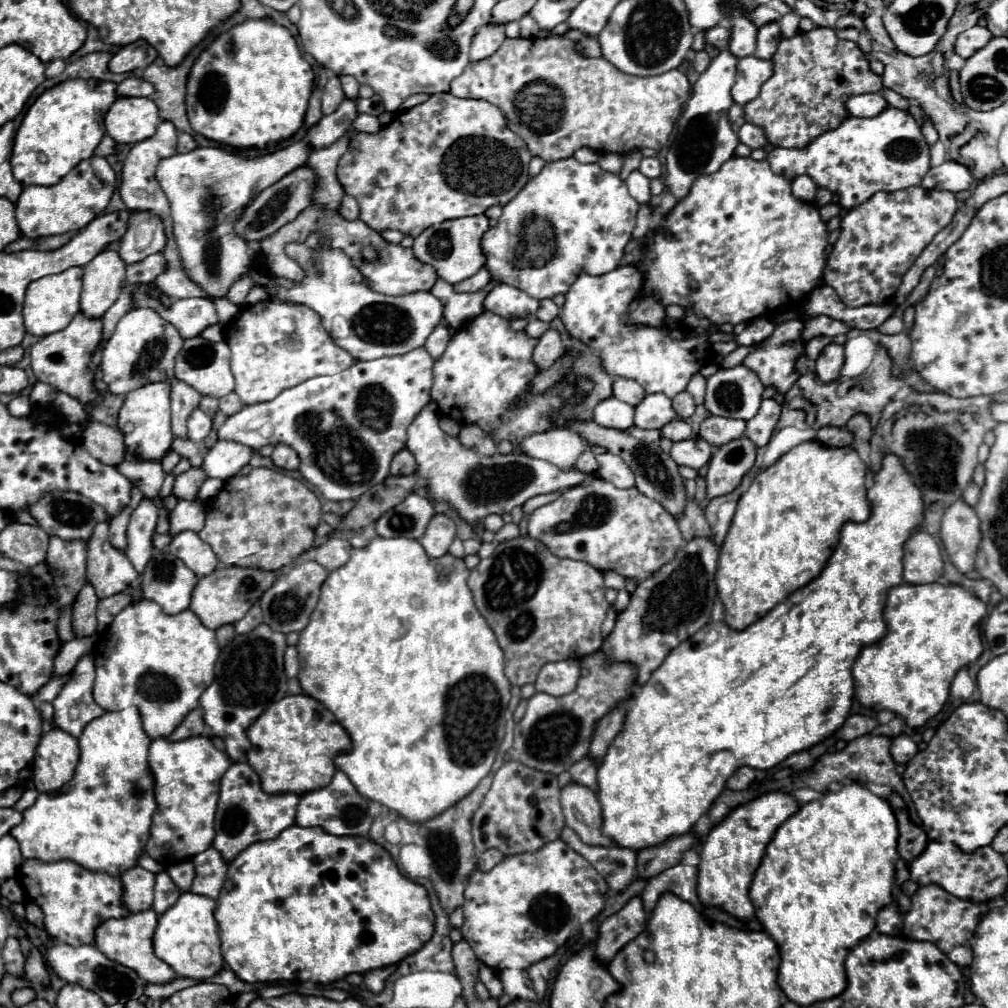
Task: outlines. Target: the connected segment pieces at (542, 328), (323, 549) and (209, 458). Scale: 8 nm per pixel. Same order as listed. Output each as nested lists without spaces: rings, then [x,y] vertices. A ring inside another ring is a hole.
[[[531,319],[531,321],[529,321],[529,325],[525,327],[525,333],[527,333],[529,337],[537,339],[537,337],[541,337],[541,335],[543,335],[547,329],[549,329],[549,323],[539,321],[539,319]]]
[[[329,537],[329,541],[315,549],[315,561],[323,565],[327,571],[339,569],[339,565],[345,565],[351,555],[351,543],[347,539]]]
[[[217,441],[205,455],[203,461],[203,471],[207,477],[217,477],[217,479],[229,479],[241,471],[249,463],[253,455],[253,449],[233,443],[233,441]]]

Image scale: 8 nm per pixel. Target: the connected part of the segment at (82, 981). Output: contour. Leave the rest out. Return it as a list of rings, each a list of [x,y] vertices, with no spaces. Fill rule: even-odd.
[[[57,943],[57,945],[49,947],[45,959],[57,977],[61,977],[67,983],[75,983],[75,985],[81,985],[83,989],[97,993],[105,1005],[127,1003],[129,999],[139,999],[143,995],[145,983],[139,979],[139,975],[133,969],[107,959],[95,945],[71,947],[67,943]]]

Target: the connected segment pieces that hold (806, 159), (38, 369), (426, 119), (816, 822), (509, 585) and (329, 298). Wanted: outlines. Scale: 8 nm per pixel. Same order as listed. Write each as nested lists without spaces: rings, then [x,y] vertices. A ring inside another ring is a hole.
[[[889,107],[871,119],[849,117],[805,149],[775,147],[767,153],[767,163],[773,173],[789,181],[795,181],[795,177],[803,173],[809,175],[817,187],[839,195],[837,201],[843,209],[855,209],[879,191],[899,191],[921,185],[921,179],[929,171],[929,147],[909,111]]]
[[[77,313],[73,317],[73,321],[63,331],[57,331],[57,333],[43,337],[29,351],[35,377],[39,381],[55,387],[57,391],[71,395],[83,407],[95,405],[97,403],[97,389],[95,389],[95,377],[93,377],[95,373],[89,367],[89,363],[91,363],[91,357],[93,357],[97,343],[101,341],[101,329],[103,329],[101,319],[89,319],[83,313]]]
[[[437,93],[425,103],[397,113],[395,119],[375,135],[355,133],[347,153],[339,161],[337,177],[345,193],[357,199],[361,207],[359,219],[371,229],[397,229],[417,237],[431,225],[481,215],[491,205],[507,205],[527,183],[529,161],[531,153],[525,141],[507,127],[507,119],[495,105],[477,99],[459,99],[451,93]]]
[[[845,783],[841,787],[841,791],[837,793],[831,793],[827,791],[821,799],[817,801],[811,801],[811,803],[805,803],[801,805],[801,809],[791,815],[779,829],[777,833],[773,835],[771,843],[767,845],[767,851],[765,851],[765,857],[753,877],[753,883],[751,883],[751,889],[749,889],[749,897],[755,905],[755,911],[757,911],[757,919],[761,921],[761,925],[765,927],[765,931],[775,939],[777,947],[779,947],[779,953],[781,953],[781,965],[779,965],[779,987],[783,989],[783,993],[793,1001],[797,1003],[799,1007],[807,1007],[807,1005],[813,1005],[817,1001],[825,1001],[825,999],[831,999],[831,997],[837,997],[839,993],[843,993],[843,989],[847,987],[847,975],[845,975],[845,957],[847,953],[865,937],[869,937],[875,929],[875,919],[877,919],[877,913],[891,905],[893,903],[893,883],[895,883],[895,863],[899,859],[899,853],[897,853],[897,821],[895,821],[895,815],[889,807],[889,803],[883,799],[883,797],[877,797],[873,795],[865,785],[859,785],[859,783]]]
[[[517,537],[513,541],[499,543],[495,553],[489,559],[483,559],[469,575],[469,589],[475,599],[475,607],[485,617],[493,633],[497,635],[499,647],[505,653],[505,675],[511,685],[523,687],[537,679],[539,669],[545,663],[561,661],[561,659],[583,659],[601,649],[603,635],[603,573],[595,567],[573,561],[573,559],[559,559],[555,557],[541,541],[531,537]]]
[[[311,233],[305,241],[289,243],[285,253],[299,263],[305,275],[297,287],[289,291],[275,289],[271,293],[317,311],[323,319],[323,327],[331,333],[335,343],[359,361],[395,357],[419,349],[443,319],[443,303],[433,293],[419,291],[401,297],[375,293],[367,277],[355,269],[347,253],[331,247],[321,233]]]

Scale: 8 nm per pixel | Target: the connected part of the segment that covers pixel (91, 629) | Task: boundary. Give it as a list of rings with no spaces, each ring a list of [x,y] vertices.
[[[87,583],[73,605],[73,635],[75,637],[91,637],[95,635],[97,629],[97,619],[95,619],[95,609],[97,609],[97,595],[93,587]]]

